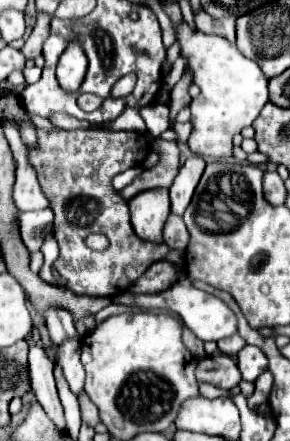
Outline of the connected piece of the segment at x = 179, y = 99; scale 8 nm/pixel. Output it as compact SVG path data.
M184 72L182 80L170 92L170 104L168 104L168 108L170 108L170 126L172 126L172 120L176 118L178 110L190 104L190 96L188 96L188 86L190 84L192 84L192 76L188 72Z

